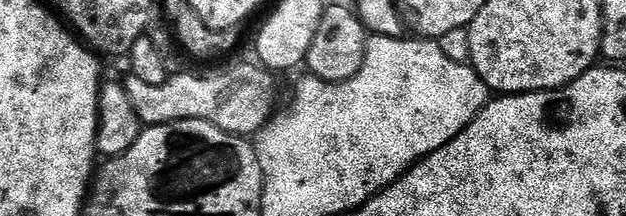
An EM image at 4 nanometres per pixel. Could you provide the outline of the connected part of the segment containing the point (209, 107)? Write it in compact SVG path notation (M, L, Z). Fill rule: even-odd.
M253 65L234 66L223 74L202 74L199 78L194 74L178 74L175 78L173 75L159 86L144 84L144 80L130 76L124 85L143 127L195 118L216 124L216 128L229 134L254 136L275 113L275 75L261 65Z

